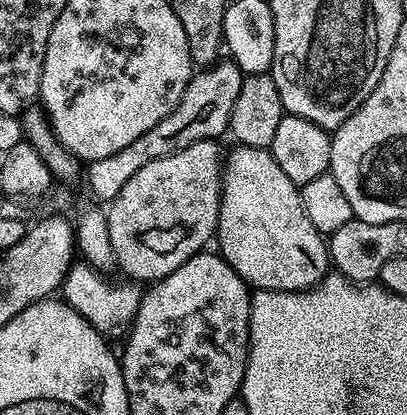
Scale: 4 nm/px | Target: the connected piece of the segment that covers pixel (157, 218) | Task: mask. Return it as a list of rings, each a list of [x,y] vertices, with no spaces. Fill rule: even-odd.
[[[205,139],[204,141],[196,141],[192,145],[188,145],[184,149],[180,149],[171,155],[160,157],[156,161],[148,161],[148,165],[144,165],[144,169],[136,169],[136,173],[132,173],[132,177],[128,177],[128,185],[124,185],[124,189],[120,189],[120,193],[116,193],[116,197],[109,200],[108,210],[106,211],[106,220],[108,221],[108,237],[112,237],[112,253],[114,254],[114,262],[117,270],[123,271],[123,276],[129,277],[134,281],[157,281],[162,279],[168,273],[172,273],[176,269],[180,269],[180,265],[184,265],[184,261],[188,261],[188,257],[192,257],[197,251],[203,250],[207,246],[206,243],[215,238],[218,229],[218,210],[220,209],[220,197],[222,196],[222,168],[224,166],[224,151],[218,148],[219,144],[213,139]]]

